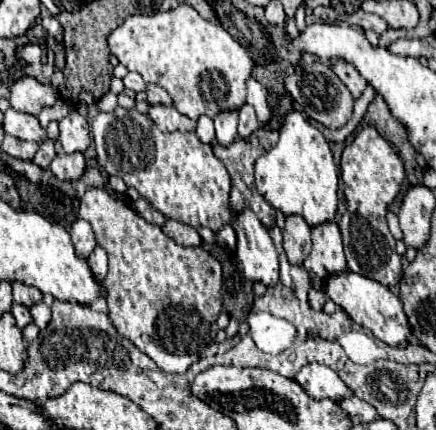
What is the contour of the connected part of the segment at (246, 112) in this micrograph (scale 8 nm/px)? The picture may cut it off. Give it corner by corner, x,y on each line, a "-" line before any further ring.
243,105
239,109
239,139
249,139
255,129
259,129
255,109
249,105

